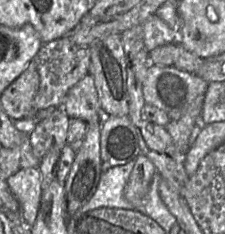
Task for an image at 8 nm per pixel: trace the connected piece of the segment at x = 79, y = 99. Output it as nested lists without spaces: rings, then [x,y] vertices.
[[[88,73],[67,92],[61,105],[70,118],[85,122],[103,121],[97,90],[93,77]]]

